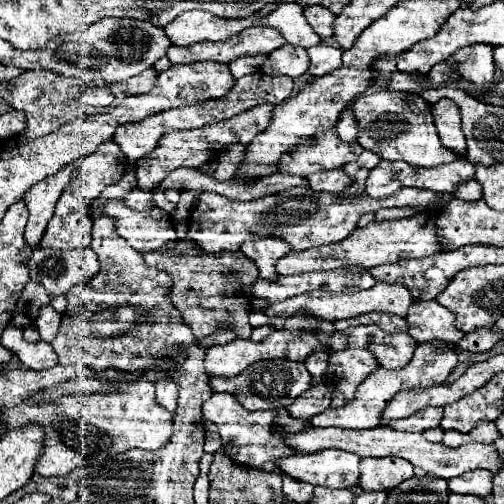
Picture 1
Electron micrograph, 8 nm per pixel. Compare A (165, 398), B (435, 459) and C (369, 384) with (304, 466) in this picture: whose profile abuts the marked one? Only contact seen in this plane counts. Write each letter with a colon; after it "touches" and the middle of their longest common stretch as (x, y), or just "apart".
A: apart
B: touches (330, 448)
C: apart

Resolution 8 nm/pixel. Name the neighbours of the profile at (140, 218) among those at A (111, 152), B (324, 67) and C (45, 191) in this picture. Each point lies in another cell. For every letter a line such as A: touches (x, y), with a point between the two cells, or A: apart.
A: touches (96, 197)
B: apart
C: apart

